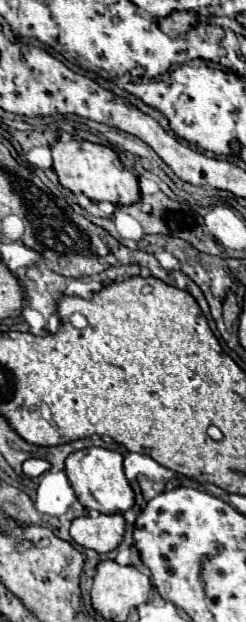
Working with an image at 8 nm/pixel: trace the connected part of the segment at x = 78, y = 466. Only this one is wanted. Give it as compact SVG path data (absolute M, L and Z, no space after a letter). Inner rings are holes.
M89 447L71 453L65 459L65 473L83 507L99 513L125 513L135 503L135 491L123 473L123 455L119 451Z

